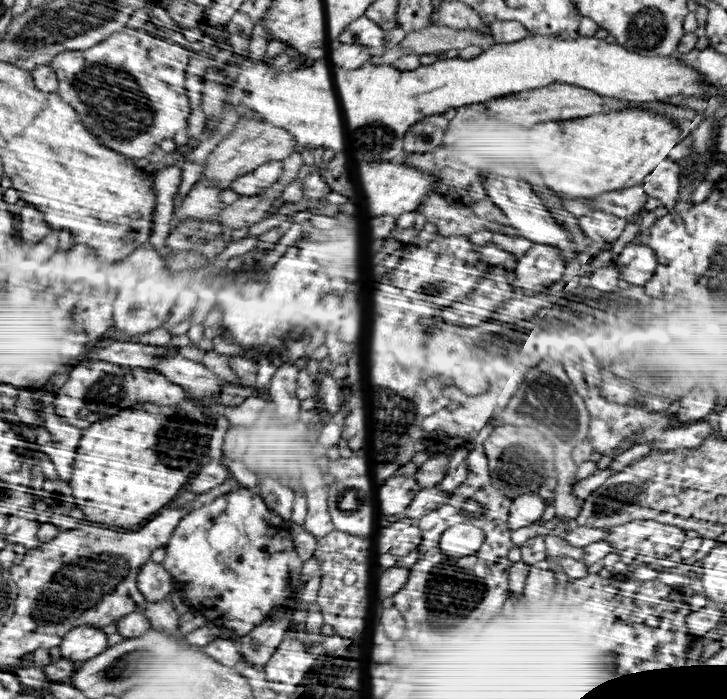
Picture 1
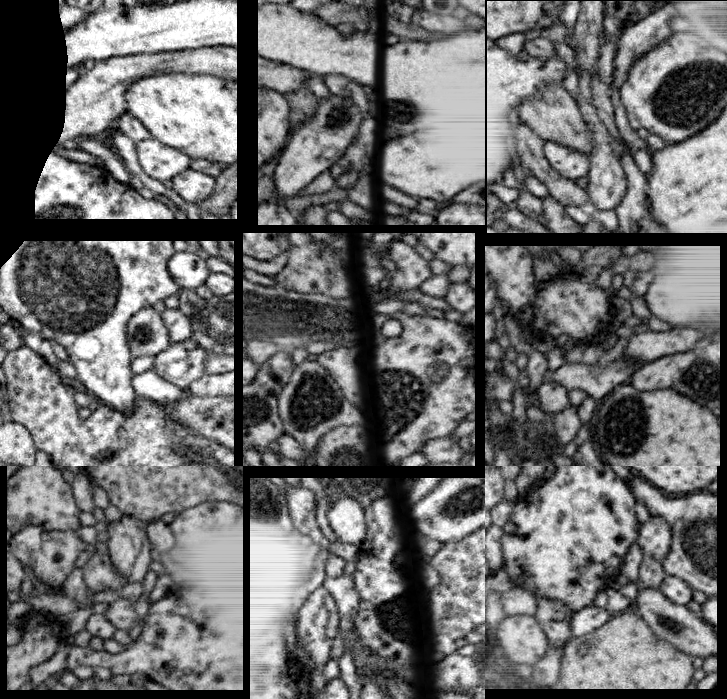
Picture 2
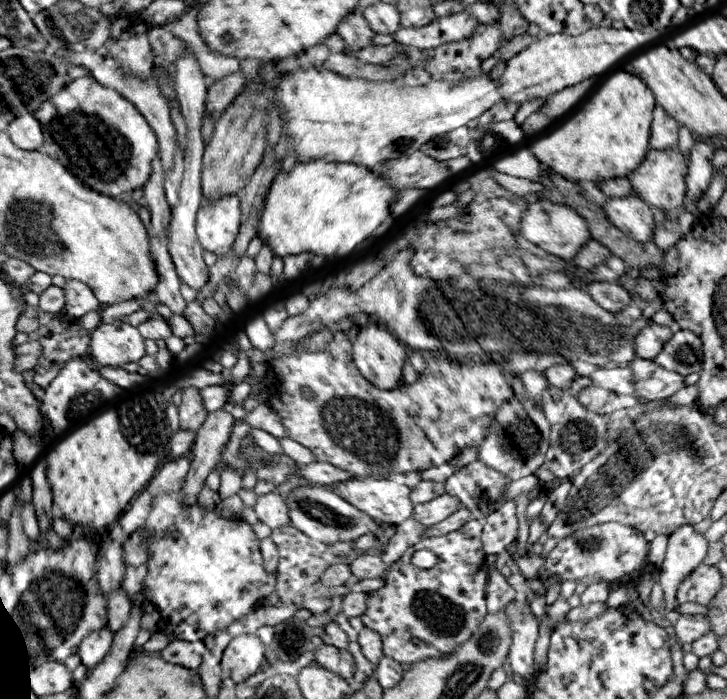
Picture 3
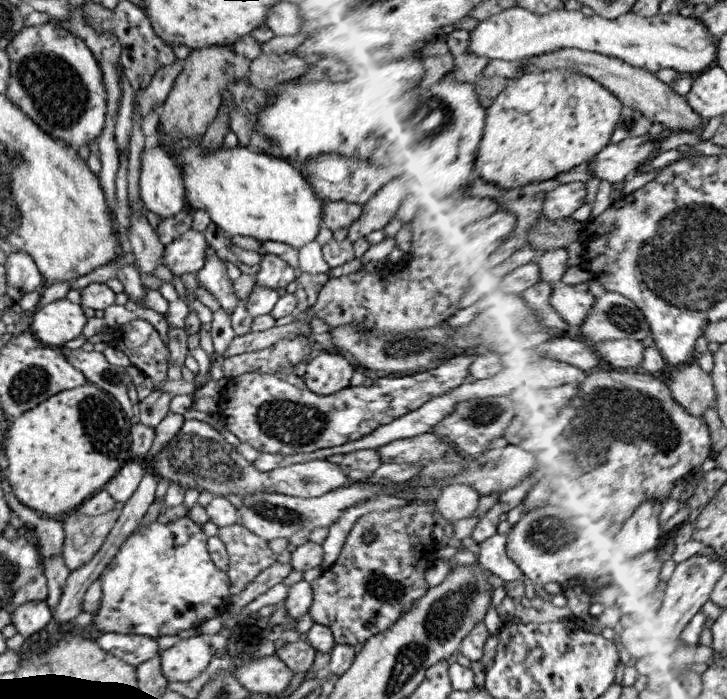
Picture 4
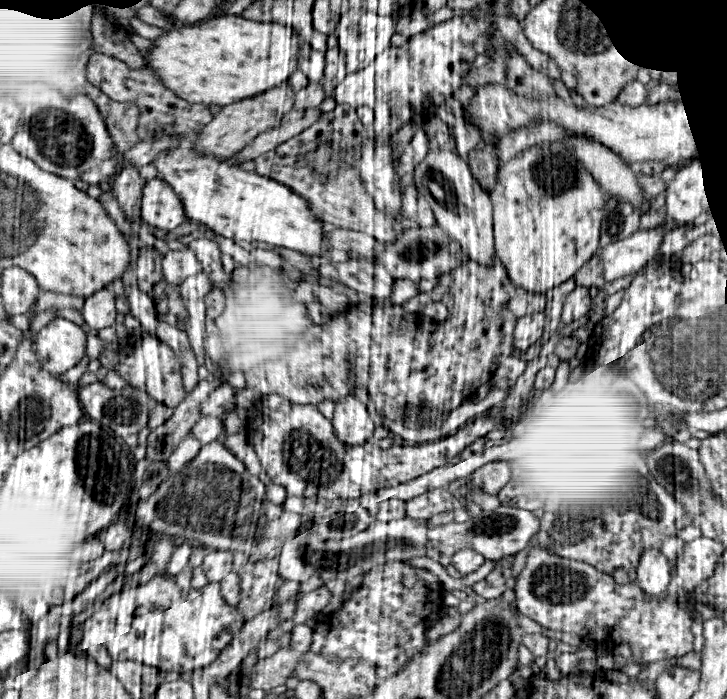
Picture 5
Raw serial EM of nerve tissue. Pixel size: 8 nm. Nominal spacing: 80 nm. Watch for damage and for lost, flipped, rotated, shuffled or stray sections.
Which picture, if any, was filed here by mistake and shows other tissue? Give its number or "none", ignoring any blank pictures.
none

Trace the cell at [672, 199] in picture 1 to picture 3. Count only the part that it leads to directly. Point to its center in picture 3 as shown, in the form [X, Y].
[664, 185]

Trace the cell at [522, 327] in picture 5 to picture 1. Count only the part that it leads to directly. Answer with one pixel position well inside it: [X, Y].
[542, 265]

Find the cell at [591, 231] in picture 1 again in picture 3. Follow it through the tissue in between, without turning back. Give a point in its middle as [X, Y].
[634, 220]

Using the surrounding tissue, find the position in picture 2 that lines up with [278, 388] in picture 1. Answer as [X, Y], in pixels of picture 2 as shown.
[543, 381]

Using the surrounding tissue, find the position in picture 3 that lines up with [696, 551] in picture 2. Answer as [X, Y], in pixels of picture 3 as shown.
[74, 608]

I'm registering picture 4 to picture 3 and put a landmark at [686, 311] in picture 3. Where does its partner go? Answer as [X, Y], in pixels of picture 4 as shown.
[604, 271]

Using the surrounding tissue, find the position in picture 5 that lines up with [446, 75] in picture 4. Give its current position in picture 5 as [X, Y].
[440, 150]

